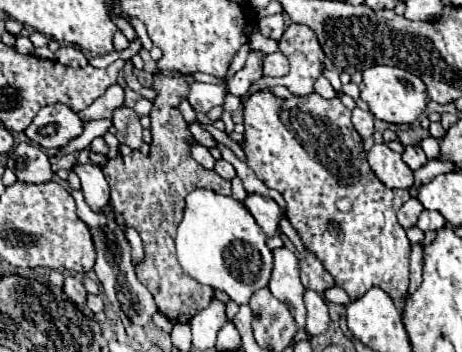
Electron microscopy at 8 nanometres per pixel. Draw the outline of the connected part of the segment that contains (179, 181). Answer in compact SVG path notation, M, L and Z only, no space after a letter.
M155 73L153 89L157 97L151 109L151 149L149 155L133 151L125 165L117 165L117 161L109 159L103 167L103 173L111 185L111 203L115 207L115 221L123 225L131 225L139 231L145 247L145 259L137 265L139 281L151 291L159 311L169 317L173 323L187 321L199 311L203 311L211 299L213 289L201 285L187 273L183 273L177 257L175 257L175 231L183 219L185 197L193 189L213 189L221 195L231 195L231 181L221 179L215 171L203 169L191 157L191 131L189 123L183 119L179 111L179 103L187 99L189 83L175 73Z

